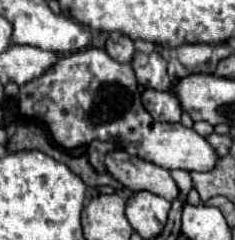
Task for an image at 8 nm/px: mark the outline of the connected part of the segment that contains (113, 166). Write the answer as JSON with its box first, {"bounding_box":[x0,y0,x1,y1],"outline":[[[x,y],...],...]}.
{"bounding_box":[106,149,178,201],"outline":[[[116,149],[106,155],[106,169],[124,187],[128,187],[128,183],[136,183],[130,185],[134,191],[146,189],[168,201],[174,201],[178,195],[178,187],[168,169],[162,169],[140,157],[132,157],[124,149]]]}

